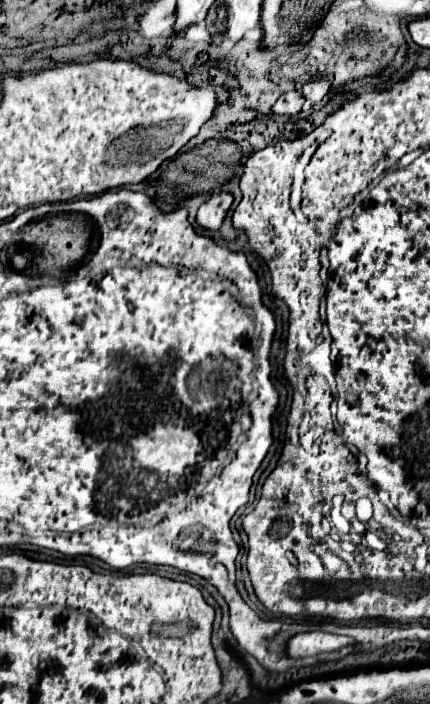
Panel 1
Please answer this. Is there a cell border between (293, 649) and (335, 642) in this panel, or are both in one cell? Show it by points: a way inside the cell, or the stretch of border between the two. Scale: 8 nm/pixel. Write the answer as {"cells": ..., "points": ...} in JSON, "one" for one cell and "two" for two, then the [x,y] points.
{"cells":"one","points":[[317,645]]}

